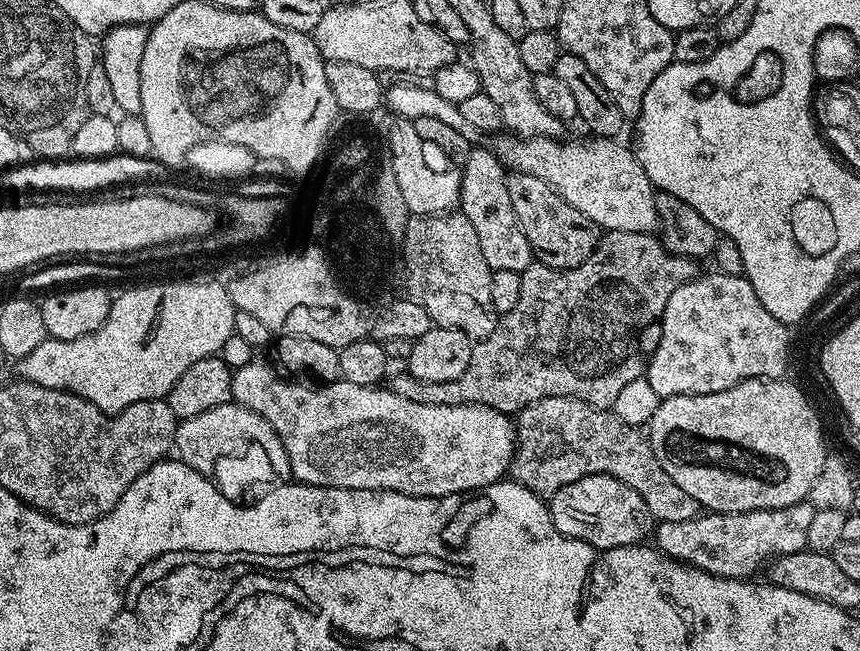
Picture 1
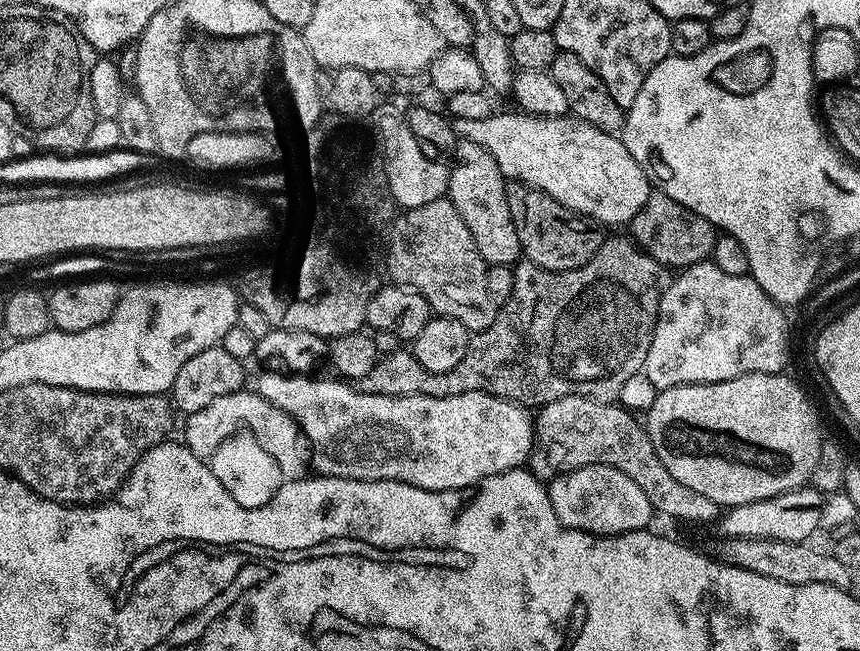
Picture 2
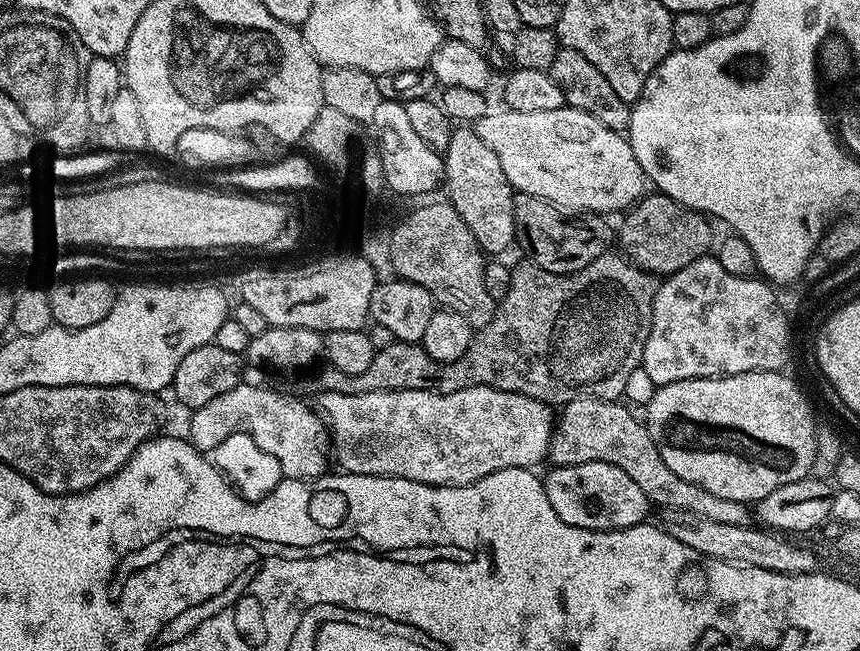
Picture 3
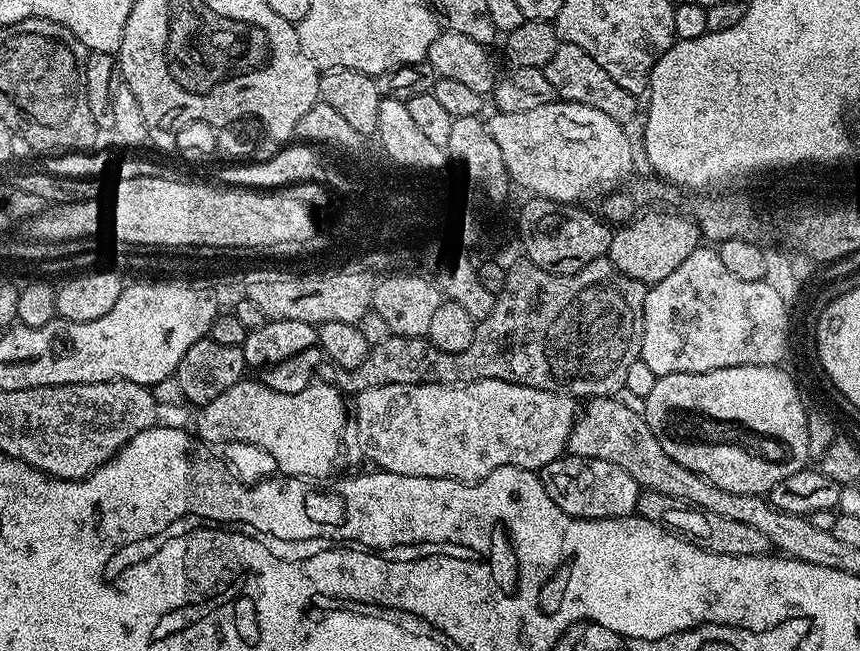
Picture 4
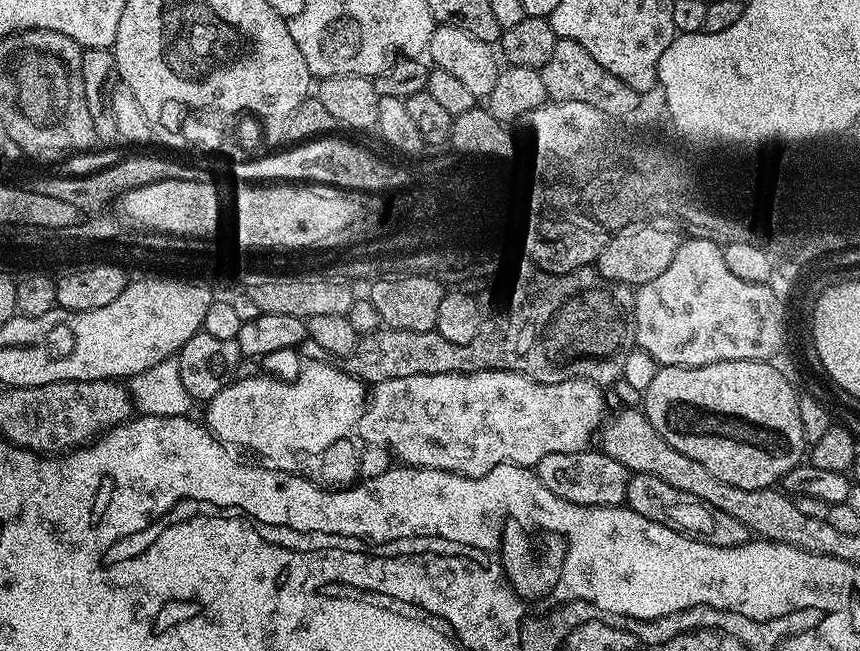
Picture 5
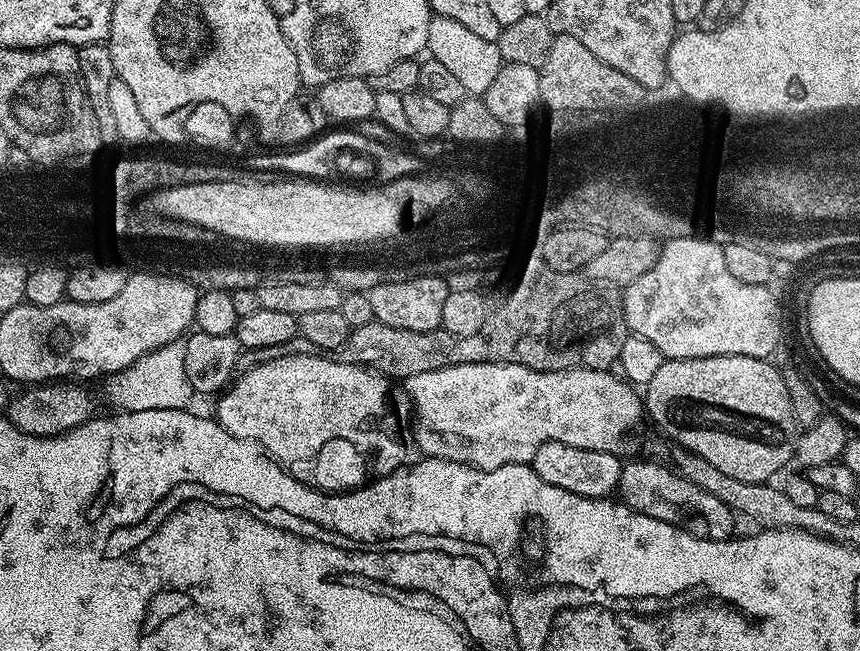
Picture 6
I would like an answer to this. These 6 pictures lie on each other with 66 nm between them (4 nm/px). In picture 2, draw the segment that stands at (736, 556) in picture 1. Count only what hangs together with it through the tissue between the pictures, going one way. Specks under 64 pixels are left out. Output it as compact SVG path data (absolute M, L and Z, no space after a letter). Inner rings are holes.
M815 486L791 488L790 491L778 494L774 498L766 498L762 502L750 502L731 509L719 524L721 523L720 528L728 538L804 542L809 539L808 535L812 531L820 528L820 508L823 507L824 501L825 497Z

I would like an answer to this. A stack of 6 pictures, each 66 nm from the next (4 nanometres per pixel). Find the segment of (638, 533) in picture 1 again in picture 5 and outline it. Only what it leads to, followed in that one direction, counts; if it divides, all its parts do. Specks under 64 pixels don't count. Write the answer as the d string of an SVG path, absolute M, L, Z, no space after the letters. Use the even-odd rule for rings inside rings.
M599 450L551 452L534 465L534 471L546 490L554 490L554 494L566 498L566 502L584 506L620 506L626 501L628 468Z

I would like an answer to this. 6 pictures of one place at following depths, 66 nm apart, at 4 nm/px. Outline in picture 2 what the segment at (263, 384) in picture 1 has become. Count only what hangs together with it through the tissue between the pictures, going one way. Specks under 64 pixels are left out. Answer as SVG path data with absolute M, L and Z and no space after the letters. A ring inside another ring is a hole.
M271 370L261 373L254 384L255 391L294 417L303 439L312 443L310 464L320 474L347 480L393 480L418 486L422 490L455 492L479 486L491 476L524 468L538 444L533 413L528 413L529 409L523 404L498 398L494 394L467 392L454 394L450 398L383 396L358 392L351 383L336 378L312 380L316 378L308 374L285 374Z

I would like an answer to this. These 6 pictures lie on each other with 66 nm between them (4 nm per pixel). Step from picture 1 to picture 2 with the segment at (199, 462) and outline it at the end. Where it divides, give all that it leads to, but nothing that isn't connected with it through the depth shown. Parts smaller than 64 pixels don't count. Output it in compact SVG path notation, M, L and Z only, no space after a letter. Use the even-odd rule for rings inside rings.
M241 390L234 394L225 394L222 398L217 398L215 402L210 402L210 406L203 410L187 413L184 424L183 443L195 456L207 458L222 446L231 436L237 434L251 434L254 439L282 466L282 474L285 481L298 480L305 475L306 452L300 449L302 445L302 433L293 417L284 412L278 406L274 406L266 398L262 398L255 390Z

